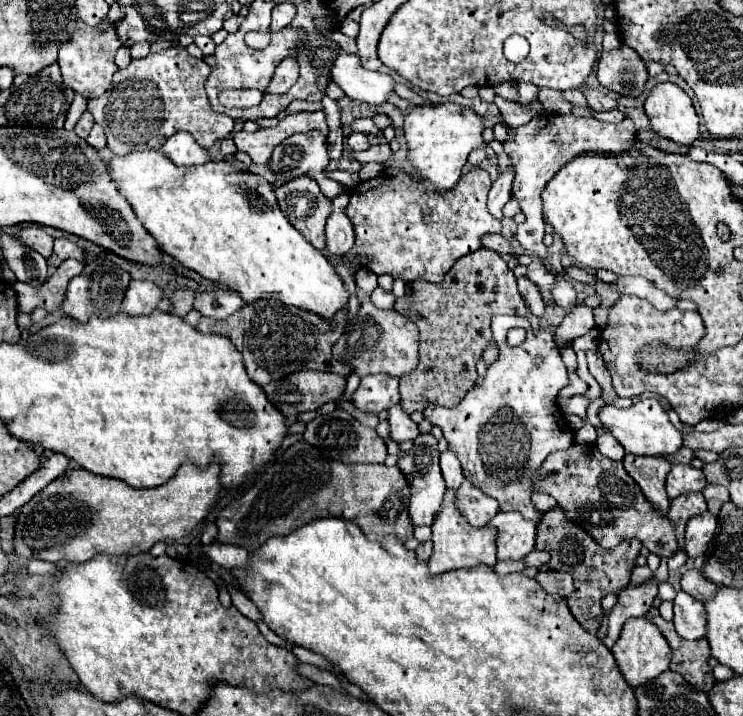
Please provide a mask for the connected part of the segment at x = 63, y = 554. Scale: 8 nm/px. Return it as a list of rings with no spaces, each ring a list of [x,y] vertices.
[[[185,461],[177,473],[163,485],[151,489],[135,489],[125,481],[93,475],[85,469],[73,469],[63,477],[57,477],[43,493],[37,493],[27,505],[23,505],[17,525],[15,525],[15,553],[27,559],[43,559],[43,561],[75,561],[83,563],[89,561],[95,553],[109,553],[109,555],[137,555],[149,551],[155,543],[167,539],[181,539],[187,537],[193,527],[207,517],[211,507],[219,501],[221,493],[221,465],[211,461],[209,467],[197,467],[191,461]]]

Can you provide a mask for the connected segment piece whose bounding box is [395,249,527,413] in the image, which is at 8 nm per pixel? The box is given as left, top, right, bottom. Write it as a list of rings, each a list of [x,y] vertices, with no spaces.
[[[479,249],[459,257],[437,285],[429,281],[407,283],[405,295],[395,301],[395,311],[411,319],[419,329],[419,365],[399,379],[401,407],[407,413],[423,411],[429,403],[445,407],[459,403],[475,385],[475,363],[493,341],[489,327],[491,317],[499,313],[527,315],[513,271],[505,259],[491,249]]]

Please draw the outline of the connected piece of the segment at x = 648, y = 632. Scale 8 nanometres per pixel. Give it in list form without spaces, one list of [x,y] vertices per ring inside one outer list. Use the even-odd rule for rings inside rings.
[[[647,617],[629,619],[623,625],[621,637],[611,647],[611,651],[613,651],[613,657],[617,661],[617,667],[619,667],[621,675],[627,681],[629,687],[643,685],[643,681],[655,679],[659,673],[663,673],[663,671],[669,669],[669,661],[671,661],[671,647],[667,645],[667,641],[661,635],[661,631]]]

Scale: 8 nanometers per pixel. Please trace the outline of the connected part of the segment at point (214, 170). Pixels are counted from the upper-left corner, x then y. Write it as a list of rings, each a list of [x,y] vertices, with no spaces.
[[[159,149],[113,155],[107,163],[107,171],[119,193],[133,207],[137,219],[165,253],[205,279],[223,283],[241,293],[247,303],[275,297],[287,305],[319,313],[321,317],[333,317],[335,311],[347,305],[349,293],[333,265],[287,221],[277,205],[273,187],[263,177],[237,167],[233,161],[213,161],[203,167],[177,167]]]

